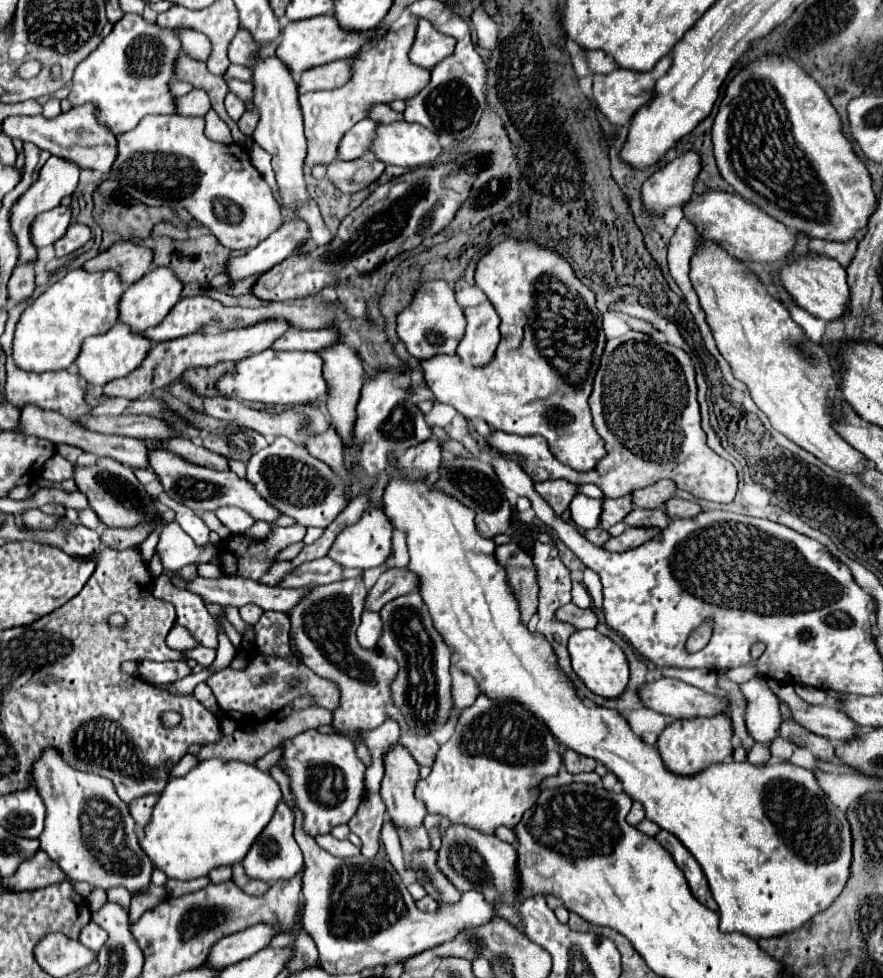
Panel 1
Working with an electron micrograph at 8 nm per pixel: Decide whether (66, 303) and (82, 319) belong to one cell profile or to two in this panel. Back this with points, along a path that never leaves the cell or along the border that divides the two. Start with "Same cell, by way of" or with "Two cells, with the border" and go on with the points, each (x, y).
Same cell, by way of (75, 321)

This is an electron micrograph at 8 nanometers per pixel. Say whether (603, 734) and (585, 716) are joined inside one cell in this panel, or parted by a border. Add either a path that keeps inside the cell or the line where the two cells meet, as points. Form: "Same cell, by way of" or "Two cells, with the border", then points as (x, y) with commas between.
Same cell, by way of (589, 729)

